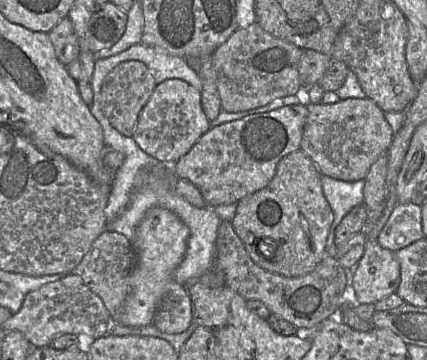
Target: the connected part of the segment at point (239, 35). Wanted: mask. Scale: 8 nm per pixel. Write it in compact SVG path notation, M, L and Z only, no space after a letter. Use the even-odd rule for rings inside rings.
M257 22L238 28L212 55L221 106L236 113L255 109L276 98L301 94L299 64L304 50L265 31Z

